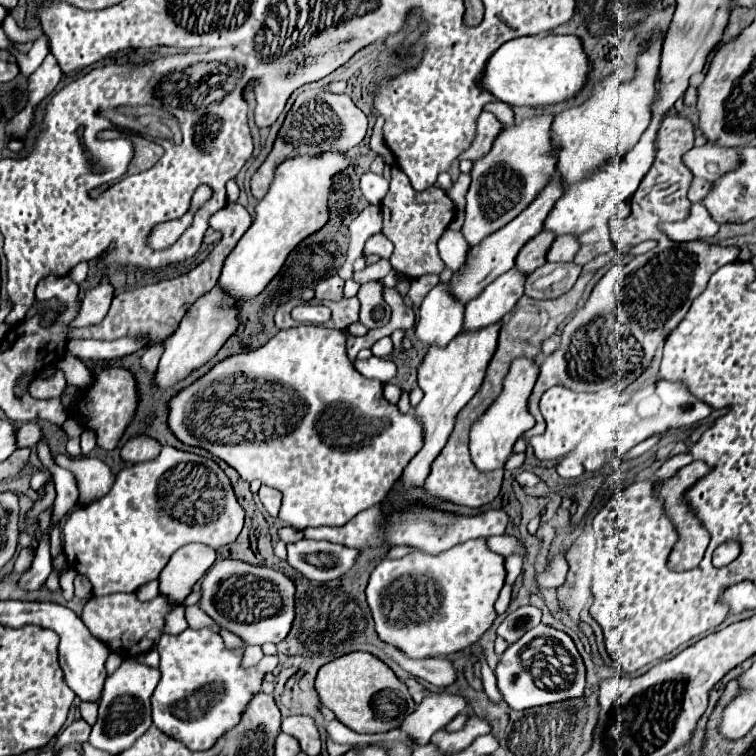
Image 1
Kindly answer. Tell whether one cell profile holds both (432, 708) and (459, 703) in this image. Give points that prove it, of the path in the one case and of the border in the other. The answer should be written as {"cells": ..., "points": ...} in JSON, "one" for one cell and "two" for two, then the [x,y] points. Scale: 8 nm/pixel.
{"cells":"one","points":[[445,706]]}

